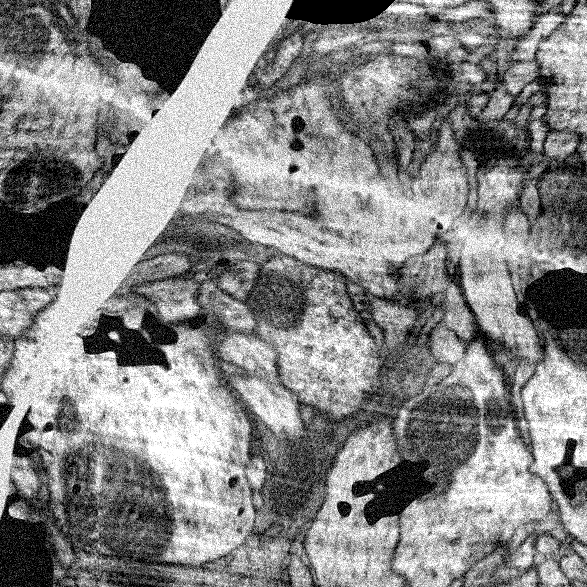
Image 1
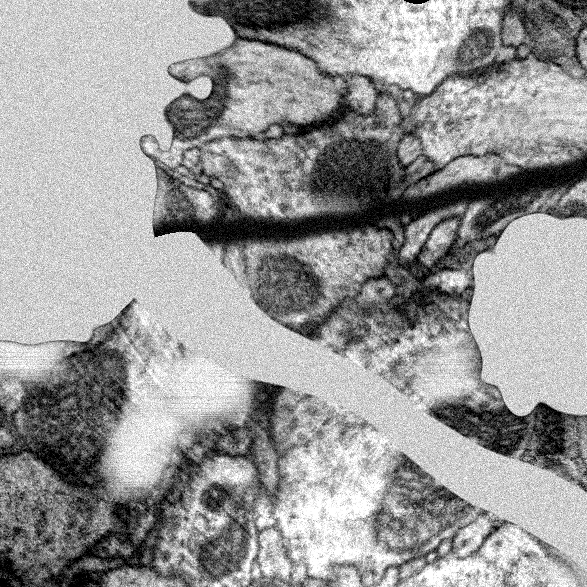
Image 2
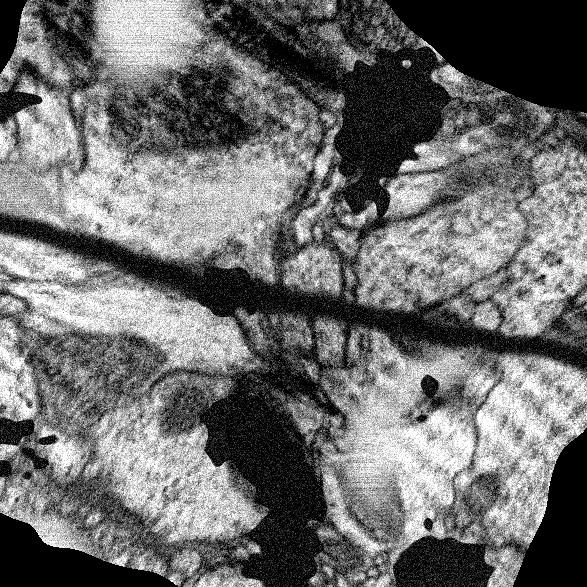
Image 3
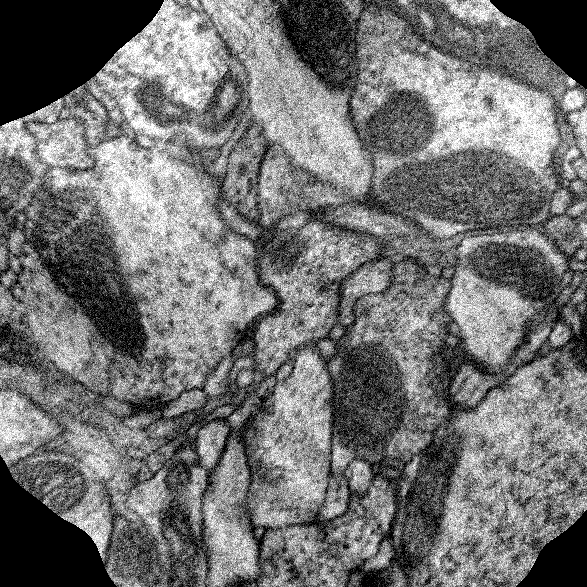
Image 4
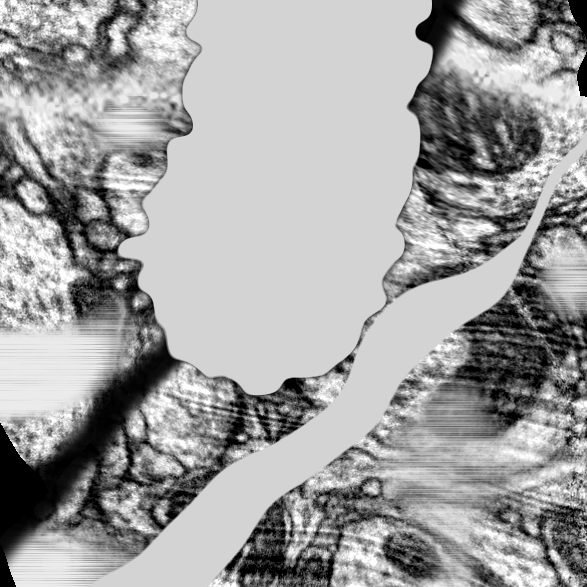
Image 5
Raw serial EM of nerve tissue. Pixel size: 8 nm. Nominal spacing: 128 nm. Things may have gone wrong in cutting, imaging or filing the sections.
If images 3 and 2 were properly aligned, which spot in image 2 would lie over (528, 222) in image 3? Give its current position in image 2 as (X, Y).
(496, 152)

